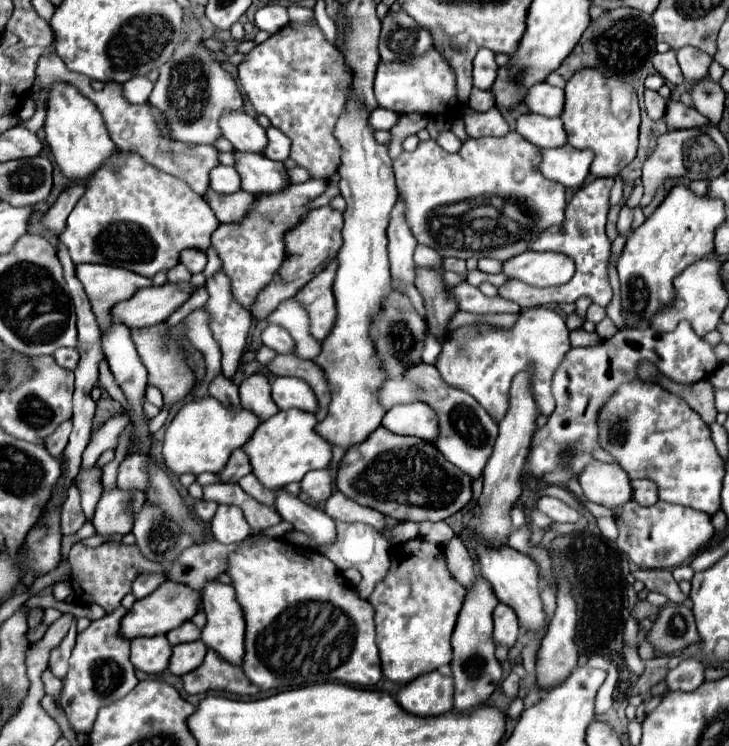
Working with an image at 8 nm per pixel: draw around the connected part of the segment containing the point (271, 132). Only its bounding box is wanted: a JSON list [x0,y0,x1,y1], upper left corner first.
[264,127,290,161]

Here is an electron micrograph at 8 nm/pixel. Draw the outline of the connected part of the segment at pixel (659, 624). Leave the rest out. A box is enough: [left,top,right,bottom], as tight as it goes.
[644,605,698,653]

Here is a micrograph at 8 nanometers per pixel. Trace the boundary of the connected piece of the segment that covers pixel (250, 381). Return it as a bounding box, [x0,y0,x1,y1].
[240,373,280,421]

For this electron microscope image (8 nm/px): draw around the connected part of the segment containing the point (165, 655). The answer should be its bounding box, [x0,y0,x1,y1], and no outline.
[130,635,172,675]

